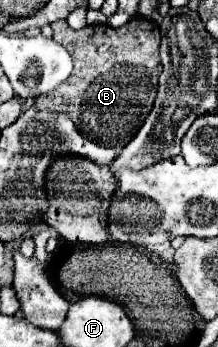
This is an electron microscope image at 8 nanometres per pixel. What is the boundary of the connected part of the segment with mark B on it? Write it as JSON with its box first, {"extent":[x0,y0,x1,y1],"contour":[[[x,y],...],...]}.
{"extent":[36,17,162,147],"contour":[[[134,17],[118,29],[108,25],[88,25],[74,31],[60,19],[52,23],[52,29],[54,39],[70,51],[74,69],[54,93],[42,95],[36,105],[40,109],[68,113],[80,133],[98,145],[126,147],[154,105],[158,75],[162,73],[158,25],[144,17]]]}

